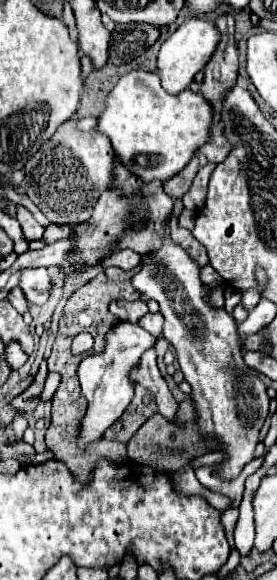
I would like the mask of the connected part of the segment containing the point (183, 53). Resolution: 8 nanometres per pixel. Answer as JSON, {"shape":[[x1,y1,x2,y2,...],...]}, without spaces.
{"shape":[[192,16,188,18,160,48,158,52,158,74,162,78,162,86,166,90,184,90,194,80,194,74,198,74,208,60,212,58,216,46,220,42,220,30,212,20,206,16]]}

